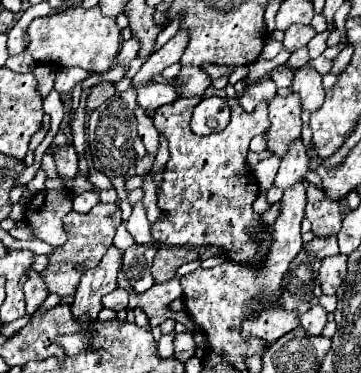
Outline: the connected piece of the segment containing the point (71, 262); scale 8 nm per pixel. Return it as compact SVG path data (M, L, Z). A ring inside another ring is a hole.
M97 203L89 213L77 213L77 211L71 211L63 217L63 227L65 227L65 233L69 235L67 243L61 247L61 249L55 249L53 255L49 255L51 263L49 267L41 273L49 291L51 293L57 293L61 297L65 295L73 295L83 273L91 267L97 267L103 259L103 255L107 253L107 249L111 247L113 243L113 237L115 237L115 231L117 227L121 225L121 209L115 205L115 203Z

